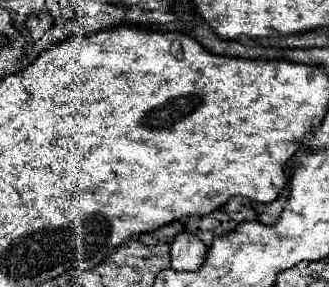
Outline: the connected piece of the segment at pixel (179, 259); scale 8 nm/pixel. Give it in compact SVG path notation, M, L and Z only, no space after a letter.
M191 232L177 234L171 242L171 268L175 270L193 270L205 260L207 246Z

